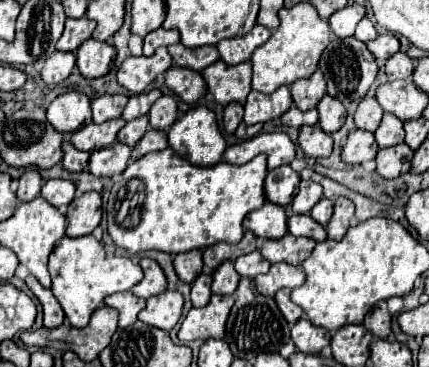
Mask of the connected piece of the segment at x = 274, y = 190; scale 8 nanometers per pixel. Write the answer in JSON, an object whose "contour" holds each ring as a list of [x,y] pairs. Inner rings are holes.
{"contour":[[[290,165],[272,169],[268,171],[266,181],[264,181],[266,199],[276,205],[290,205],[298,185],[300,185],[300,175]]]}

